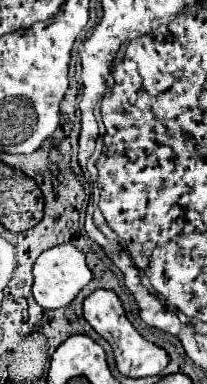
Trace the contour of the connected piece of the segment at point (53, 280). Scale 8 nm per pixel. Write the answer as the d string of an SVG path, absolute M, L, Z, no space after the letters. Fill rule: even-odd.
M56 245L48 251L44 251L36 263L34 263L34 285L32 285L32 295L36 303L44 309L60 309L66 307L80 291L82 287L92 279L90 269L86 267L84 253L78 251L74 245Z

